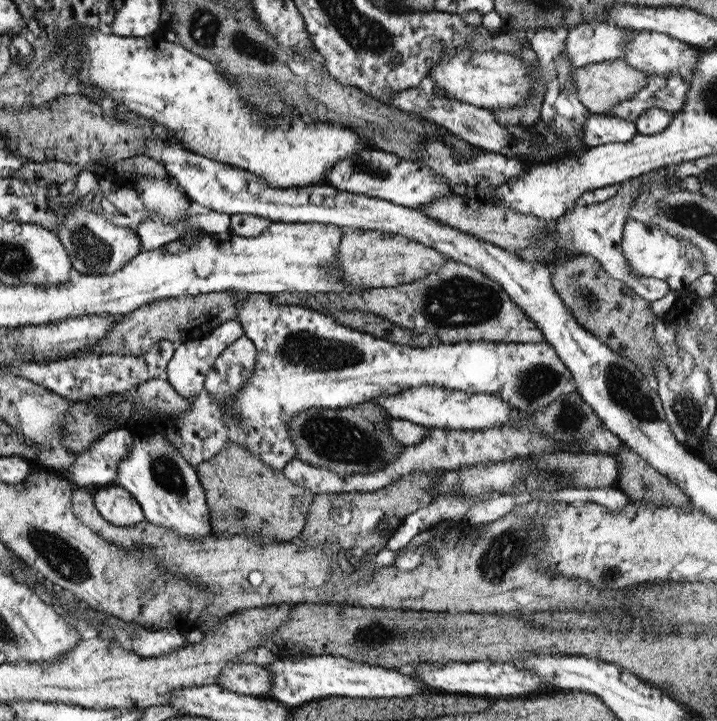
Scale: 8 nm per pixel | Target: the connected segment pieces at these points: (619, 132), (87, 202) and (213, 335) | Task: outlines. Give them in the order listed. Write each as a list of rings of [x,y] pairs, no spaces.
[[[587,114],[583,126],[583,145],[586,148],[597,147],[602,144],[624,143],[632,140],[638,134],[633,121],[608,114]]]
[[[86,195],[63,217],[56,233],[66,249],[75,274],[114,275],[140,254],[141,240],[131,228],[118,226],[104,218],[102,213],[94,209],[96,204],[92,203],[92,195]]]
[[[228,320],[224,324],[220,324],[218,328],[214,328],[209,333],[203,333],[202,336],[194,337],[191,340],[177,342],[174,354],[168,361],[165,377],[180,394],[180,397],[192,399],[196,395],[200,395],[204,391],[204,383],[208,371],[216,362],[222,351],[230,346],[235,340],[244,335],[244,330],[238,320]]]

